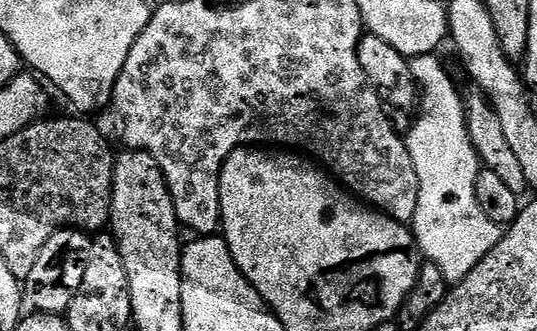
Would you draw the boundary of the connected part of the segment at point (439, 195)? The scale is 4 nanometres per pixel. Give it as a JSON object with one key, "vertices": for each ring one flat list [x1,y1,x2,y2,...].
{"vertices":[[433,54,410,60,410,73,420,89,420,108,422,104,422,117,415,122,414,129,404,136,418,179,418,201,412,231,417,251,429,263,440,266,440,274,444,274,446,281,457,282,465,278,498,245,503,229,494,224,492,218,484,215,476,202,475,184,480,171,480,159,466,128,464,96,458,93,457,86,437,58]]}

